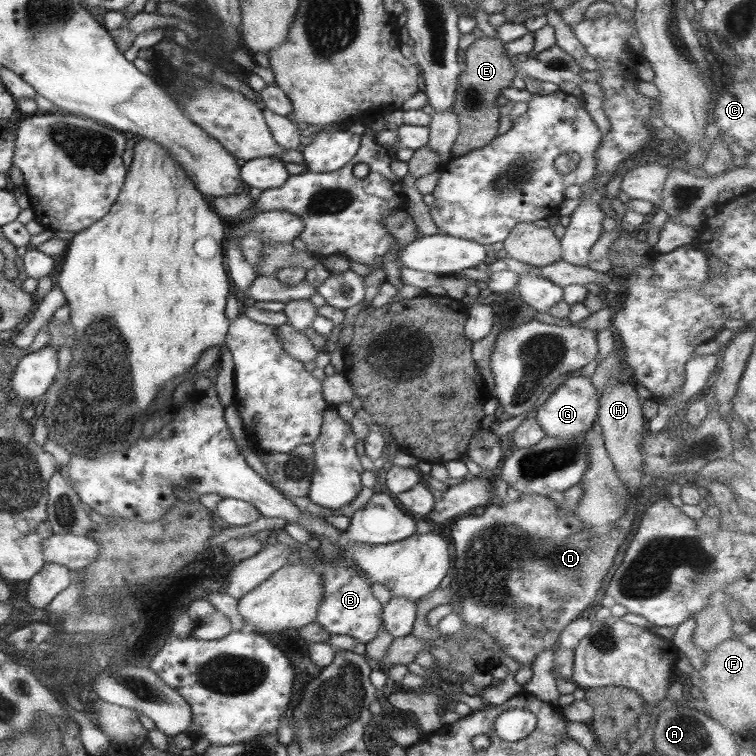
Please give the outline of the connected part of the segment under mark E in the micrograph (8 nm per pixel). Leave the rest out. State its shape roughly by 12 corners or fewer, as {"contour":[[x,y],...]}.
{"contour":[[482,35],[464,50],[451,158],[495,138],[515,66]]}

